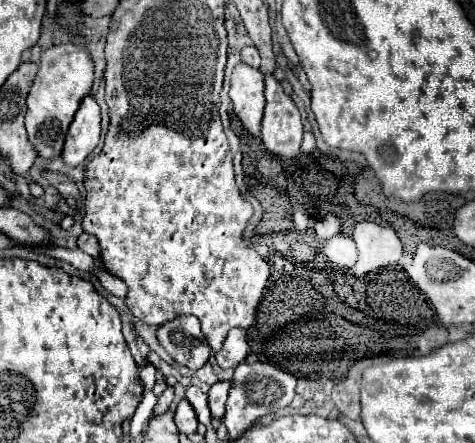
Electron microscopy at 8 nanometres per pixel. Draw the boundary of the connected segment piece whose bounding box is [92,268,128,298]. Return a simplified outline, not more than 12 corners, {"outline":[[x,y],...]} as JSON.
{"outline":[[92,270],[100,284],[124,298],[126,284],[106,270]]}

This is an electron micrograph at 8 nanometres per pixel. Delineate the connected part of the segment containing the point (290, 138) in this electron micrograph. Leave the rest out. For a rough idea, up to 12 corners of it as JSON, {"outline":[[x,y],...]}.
{"outline":[[266,76],[262,140],[268,152],[296,158],[302,120],[294,100]]}

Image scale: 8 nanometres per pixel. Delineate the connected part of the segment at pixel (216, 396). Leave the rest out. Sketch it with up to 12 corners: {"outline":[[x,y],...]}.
{"outline":[[216,382],[208,392],[214,418],[224,416],[230,382]]}

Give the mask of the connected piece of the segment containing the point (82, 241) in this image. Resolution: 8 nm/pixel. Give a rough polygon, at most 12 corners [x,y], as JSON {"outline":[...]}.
{"outline":[[78,236],[78,248],[92,258],[100,258],[96,236]]}

